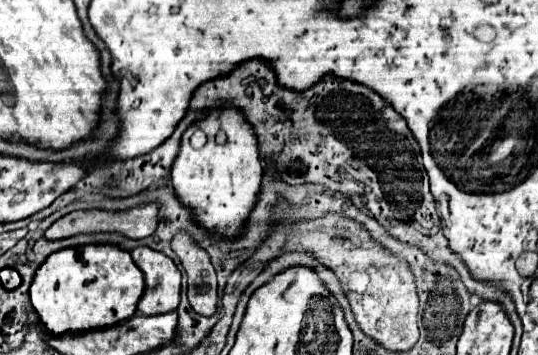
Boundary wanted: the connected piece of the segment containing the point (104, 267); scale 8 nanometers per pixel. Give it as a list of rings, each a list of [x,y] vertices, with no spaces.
[[[83,245],[51,253],[35,271],[29,297],[43,327],[51,335],[63,335],[109,327],[129,319],[143,289],[143,273],[129,251],[119,245]]]

